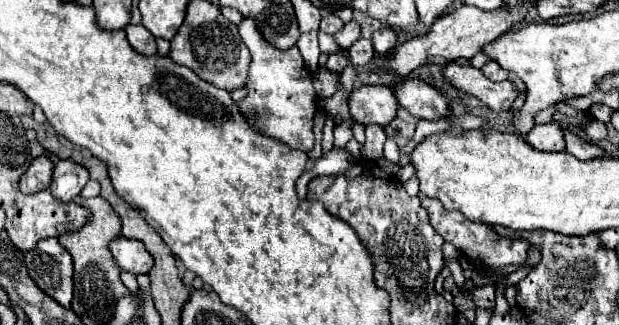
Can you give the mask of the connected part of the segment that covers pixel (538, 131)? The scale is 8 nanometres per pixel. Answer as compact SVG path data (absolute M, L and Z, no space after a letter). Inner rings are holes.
M552 121L546 125L534 125L526 135L526 141L532 143L538 151L566 151L566 141L560 123Z

